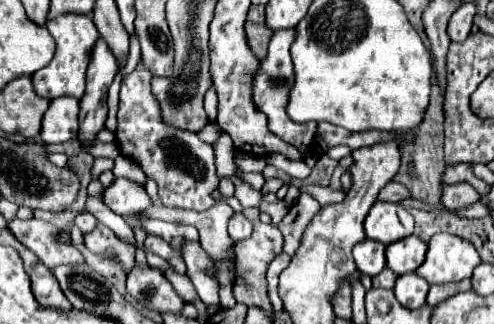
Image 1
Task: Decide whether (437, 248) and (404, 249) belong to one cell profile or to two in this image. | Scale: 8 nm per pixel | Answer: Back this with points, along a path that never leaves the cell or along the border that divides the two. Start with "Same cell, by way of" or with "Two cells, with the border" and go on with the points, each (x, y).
Two cells, with the border (417, 272), (418, 267), (420, 267), (420, 265), (422, 265), (422, 263), (424, 263), (424, 261), (426, 260), (426, 253), (428, 250), (427, 242)

